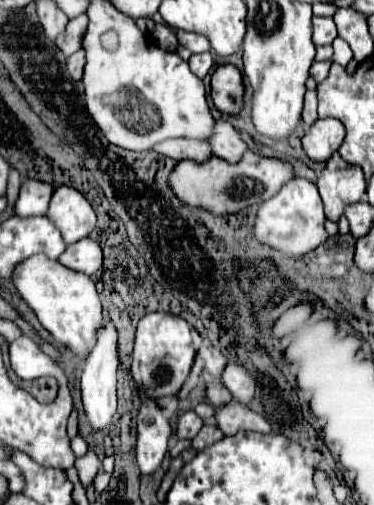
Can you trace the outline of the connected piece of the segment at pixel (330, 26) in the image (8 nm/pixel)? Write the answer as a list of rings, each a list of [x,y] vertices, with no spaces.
[[[314,17],[314,45],[330,45],[336,39],[336,25],[332,17]]]

